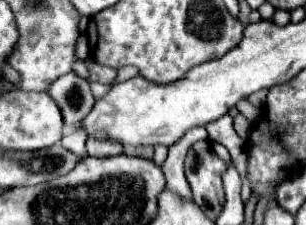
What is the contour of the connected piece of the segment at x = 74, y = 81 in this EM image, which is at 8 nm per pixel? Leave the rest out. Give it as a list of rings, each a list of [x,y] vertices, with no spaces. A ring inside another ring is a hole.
[[[75,72],[65,74],[63,78],[57,78],[47,92],[59,104],[63,112],[63,120],[69,126],[79,122],[79,118],[85,118],[95,104],[89,82],[77,76]]]

